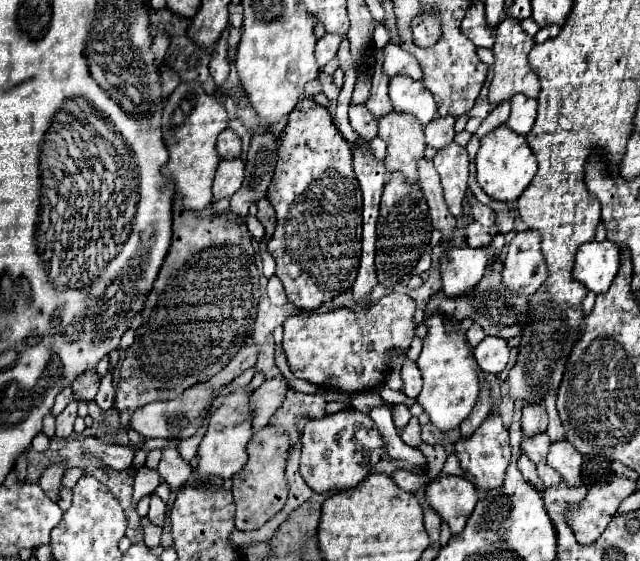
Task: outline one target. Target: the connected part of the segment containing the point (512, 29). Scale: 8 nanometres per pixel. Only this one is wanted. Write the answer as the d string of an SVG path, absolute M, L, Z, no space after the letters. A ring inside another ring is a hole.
M504 17L498 25L498 29L494 31L494 77L492 83L488 87L488 101L492 105L500 105L508 99L512 99L516 93L522 93L530 99L536 99L540 93L540 81L538 75L528 67L528 53L534 47L534 37L530 37L528 33L522 31L522 27L518 25L518 19L512 17Z

